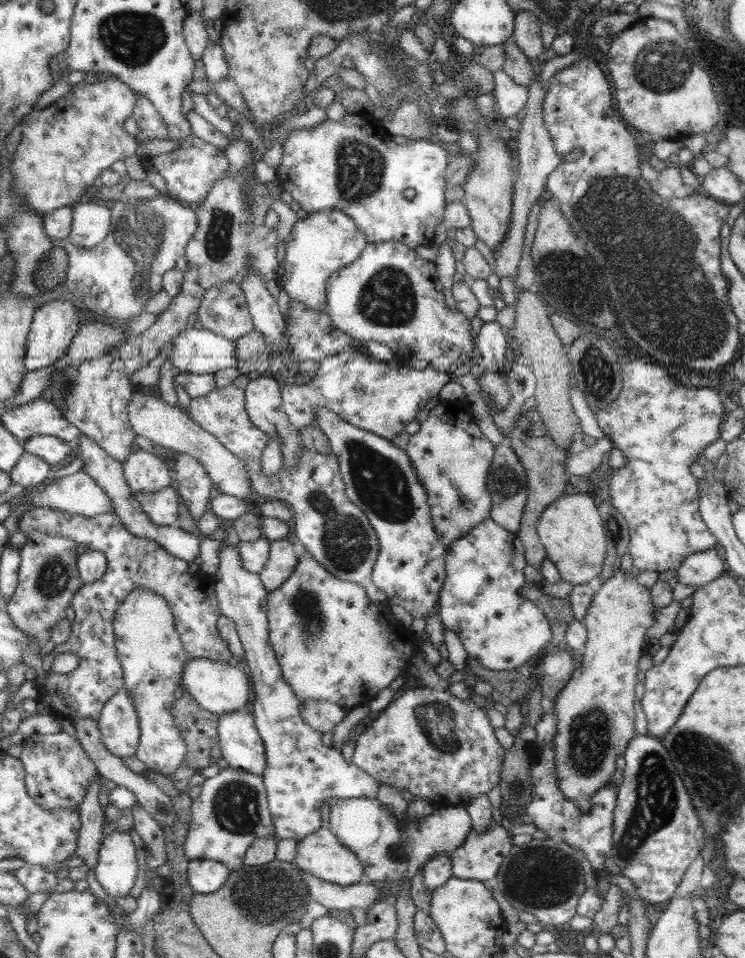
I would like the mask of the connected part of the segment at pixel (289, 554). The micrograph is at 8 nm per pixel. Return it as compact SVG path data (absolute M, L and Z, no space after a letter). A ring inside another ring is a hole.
M286 538L270 541L269 558L264 570L258 575L268 593L277 590L300 564L300 557Z

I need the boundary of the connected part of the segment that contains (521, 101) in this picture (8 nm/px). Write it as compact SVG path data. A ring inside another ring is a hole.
M502 70L494 72L493 78L495 86L492 95L496 99L501 117L518 116L528 101L528 87L516 85Z

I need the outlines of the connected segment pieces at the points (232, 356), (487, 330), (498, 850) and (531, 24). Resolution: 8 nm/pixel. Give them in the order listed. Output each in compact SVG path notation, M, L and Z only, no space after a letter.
M193 327L178 333L173 339L172 366L180 373L214 374L217 370L237 366L235 341L224 338L210 330L197 330Z
M486 322L478 332L476 338L478 350L481 355L478 360L481 363L499 363L503 365L508 350L508 332L502 326L494 322Z
M492 820L485 831L470 831L466 840L456 849L451 858L452 874L460 879L477 879L493 882L500 868L501 862L513 847L513 841L501 823Z
M521 10L515 13L515 29L512 40L528 59L535 59L544 53L542 38L540 35L540 22L531 13Z

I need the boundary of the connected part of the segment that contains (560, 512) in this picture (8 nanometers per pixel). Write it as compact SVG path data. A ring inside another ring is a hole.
M565 492L544 509L538 521L537 534L548 560L556 566L562 580L572 586L595 584L606 555L606 536L593 496Z

